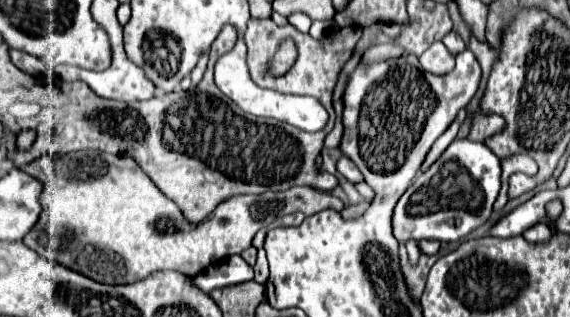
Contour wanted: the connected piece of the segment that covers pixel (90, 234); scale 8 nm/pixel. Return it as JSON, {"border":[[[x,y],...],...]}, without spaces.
{"border":[[[74,151],[66,155],[46,155],[20,167],[28,175],[40,179],[42,185],[42,215],[40,221],[26,235],[24,245],[40,253],[52,263],[64,265],[80,275],[86,275],[98,283],[126,285],[146,279],[154,271],[172,269],[188,277],[198,275],[204,267],[212,265],[230,255],[238,255],[252,245],[258,229],[272,223],[276,217],[302,211],[304,215],[314,215],[324,209],[342,211],[344,203],[330,193],[318,193],[310,187],[292,187],[282,193],[262,193],[262,195],[238,195],[226,199],[218,205],[204,221],[188,223],[174,201],[166,199],[150,177],[136,165],[136,161],[120,155],[110,155],[104,151]]]}

